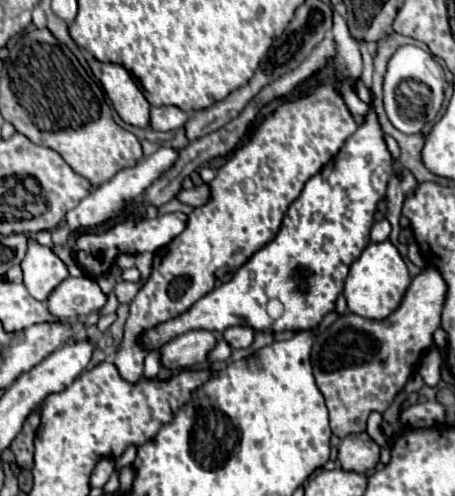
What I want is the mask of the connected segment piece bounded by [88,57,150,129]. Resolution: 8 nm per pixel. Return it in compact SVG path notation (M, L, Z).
M94 57L88 59L88 65L92 73L100 79L104 91L108 93L122 121L142 127L142 129L148 127L150 125L150 103L146 101L142 91L136 87L130 73L122 65L100 63Z

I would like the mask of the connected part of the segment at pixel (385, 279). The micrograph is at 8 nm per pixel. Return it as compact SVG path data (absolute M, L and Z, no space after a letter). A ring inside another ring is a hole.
M390 241L370 243L362 251L362 255L350 265L350 273L344 283L344 297L348 303L348 311L366 319L382 321L390 313L394 313L394 309L398 309L408 285L410 285L408 267L400 257L398 249Z

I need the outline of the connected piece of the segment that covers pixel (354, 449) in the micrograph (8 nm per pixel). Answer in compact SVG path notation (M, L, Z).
M368 433L346 435L338 447L338 461L344 471L368 473L380 459L380 447L368 437Z

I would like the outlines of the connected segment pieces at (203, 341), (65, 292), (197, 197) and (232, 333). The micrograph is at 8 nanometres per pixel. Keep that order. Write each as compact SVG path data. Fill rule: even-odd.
M196 329L180 337L174 337L160 349L162 365L168 369L188 369L192 365L204 363L208 353L216 347L218 335L220 333L216 331Z
M68 277L48 297L48 309L60 319L86 317L106 305L106 295L90 277Z
M200 185L200 187L192 187L192 189L180 189L178 193L178 201L182 201L184 205L190 207L200 207L208 201L208 185Z
M240 325L240 327L230 327L224 331L224 339L230 343L230 347L234 349L246 349L252 345L254 341L254 329L250 329L248 325Z

